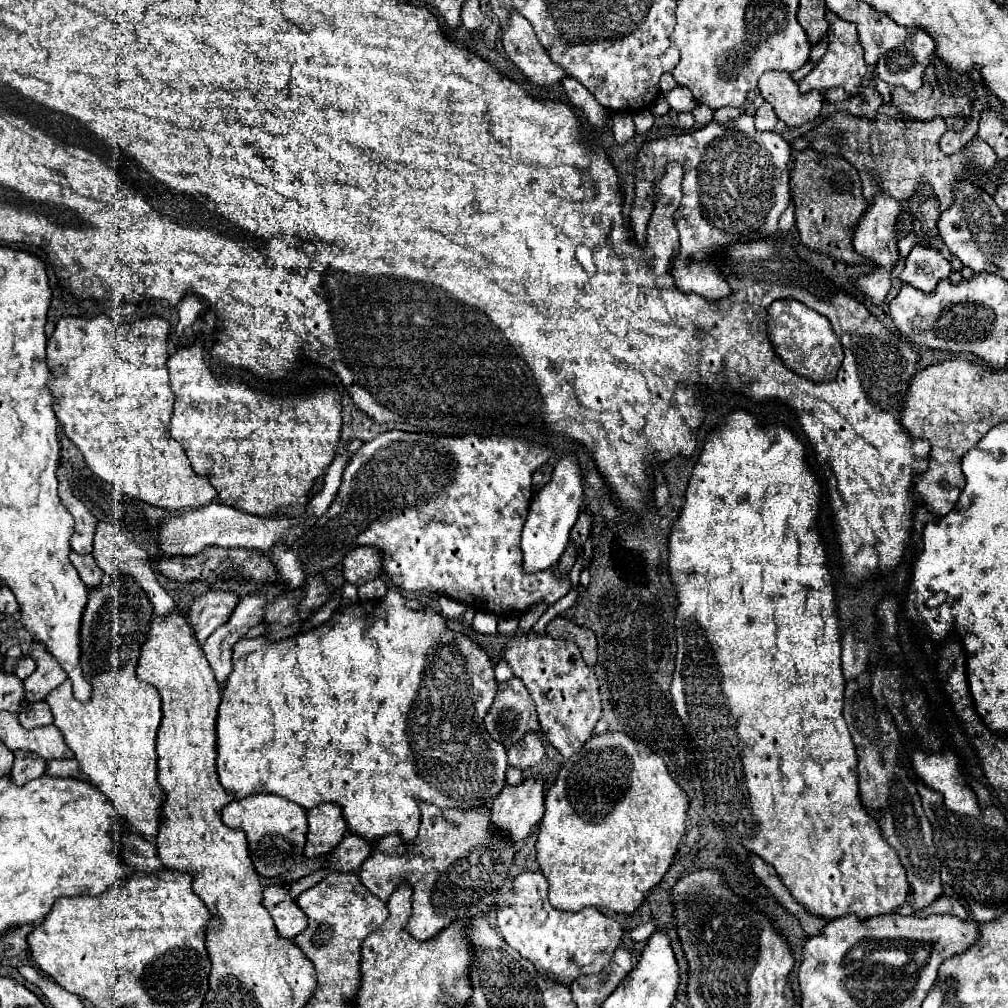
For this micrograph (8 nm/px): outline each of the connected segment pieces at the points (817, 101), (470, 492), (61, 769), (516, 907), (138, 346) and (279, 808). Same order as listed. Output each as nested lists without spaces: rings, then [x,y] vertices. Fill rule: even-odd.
[[[767,70],[759,78],[759,92],[761,96],[773,104],[775,114],[787,124],[787,126],[801,126],[807,120],[813,120],[821,112],[823,98],[821,94],[801,94],[797,82],[791,78],[789,72],[779,72],[779,70]]]
[[[391,430],[379,434],[371,442],[365,442],[349,460],[341,488],[329,506],[327,514],[323,514],[311,530],[299,536],[293,544],[285,544],[279,540],[269,552],[269,560],[275,564],[279,582],[265,584],[253,594],[241,596],[233,616],[209,636],[203,644],[203,652],[215,672],[219,686],[225,686],[231,670],[233,658],[231,648],[237,640],[241,640],[251,626],[263,620],[265,608],[277,594],[285,590],[299,588],[305,584],[307,576],[317,576],[327,568],[337,566],[353,548],[357,546],[375,546],[383,550],[385,562],[383,570],[391,576],[393,584],[403,588],[405,592],[429,592],[429,594],[445,594],[457,602],[467,606],[477,606],[481,612],[495,612],[497,616],[519,616],[529,606],[545,602],[553,606],[559,598],[563,598],[571,590],[569,574],[555,576],[559,562],[551,568],[527,574],[523,570],[523,552],[521,552],[521,528],[525,524],[525,516],[529,510],[529,502],[535,494],[533,488],[533,472],[539,470],[549,458],[555,456],[555,448],[551,444],[539,444],[525,438],[483,438],[483,436],[445,436],[439,438],[433,432],[403,432]]]
[[[47,760],[47,774],[61,776],[61,778],[77,778],[79,766],[77,760]]]
[[[523,872],[519,874],[509,888],[503,890],[503,894],[497,900],[497,928],[505,942],[515,948],[523,958],[533,962],[537,972],[557,984],[569,986],[573,980],[585,974],[599,974],[605,970],[605,966],[611,962],[613,952],[619,948],[623,942],[623,928],[619,926],[617,920],[605,916],[601,910],[589,906],[583,908],[581,912],[565,912],[557,910],[549,904],[547,900],[547,880],[541,872]]]
[[[99,314],[99,316],[93,316],[93,318],[83,318],[83,316],[63,316],[59,318],[51,338],[49,338],[49,344],[47,344],[47,356],[49,356],[49,366],[53,368],[55,372],[55,382],[51,384],[55,396],[57,396],[57,418],[61,422],[61,430],[67,438],[71,438],[77,448],[81,450],[87,466],[103,480],[111,482],[115,488],[119,488],[121,492],[129,494],[129,496],[135,496],[147,504],[155,504],[159,508],[165,508],[165,510],[193,510],[193,508],[199,508],[199,506],[205,506],[209,502],[213,502],[213,498],[217,496],[213,484],[209,478],[205,476],[199,476],[193,472],[189,460],[187,460],[187,454],[183,450],[183,446],[179,442],[175,442],[169,434],[169,418],[171,418],[171,406],[173,406],[173,400],[175,400],[175,394],[171,392],[169,388],[169,376],[167,376],[167,334],[169,334],[169,320],[161,318],[161,316],[147,316],[147,318],[137,318],[135,322],[115,322],[109,314]]]
[[[253,794],[253,796],[247,796],[243,800],[233,800],[231,804],[227,804],[221,812],[221,820],[229,826],[229,828],[241,828],[245,830],[247,834],[247,842],[249,842],[249,854],[251,854],[251,860],[255,864],[255,870],[259,872],[259,876],[263,878],[275,878],[275,876],[281,876],[285,872],[289,872],[295,864],[299,864],[305,854],[303,854],[303,848],[305,848],[305,840],[307,840],[307,810],[289,802],[287,798],[281,798],[277,794]]]

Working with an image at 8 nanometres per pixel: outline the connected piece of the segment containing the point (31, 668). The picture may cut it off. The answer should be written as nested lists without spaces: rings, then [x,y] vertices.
[[[26,656],[19,660],[15,669],[15,675],[23,681],[35,671],[35,668],[35,661],[30,656]]]

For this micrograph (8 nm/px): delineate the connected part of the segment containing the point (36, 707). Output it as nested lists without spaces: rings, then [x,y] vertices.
[[[41,700],[41,702],[29,704],[29,706],[19,714],[19,722],[21,722],[21,726],[23,726],[25,730],[33,730],[33,728],[39,728],[39,726],[51,724],[51,722],[53,722],[53,716],[51,716],[49,706]]]

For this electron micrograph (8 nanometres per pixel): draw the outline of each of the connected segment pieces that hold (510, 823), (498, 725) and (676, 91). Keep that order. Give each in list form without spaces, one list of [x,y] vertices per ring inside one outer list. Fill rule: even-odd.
[[[523,778],[519,784],[505,788],[493,800],[491,824],[505,832],[511,840],[523,840],[531,828],[543,818],[543,778]]]
[[[511,678],[499,684],[493,706],[485,716],[485,728],[493,736],[493,740],[503,744],[505,748],[519,742],[529,730],[541,736],[533,700],[521,680]]]
[[[676,85],[672,90],[663,94],[671,109],[679,112],[691,112],[697,105],[691,91],[680,85]]]

